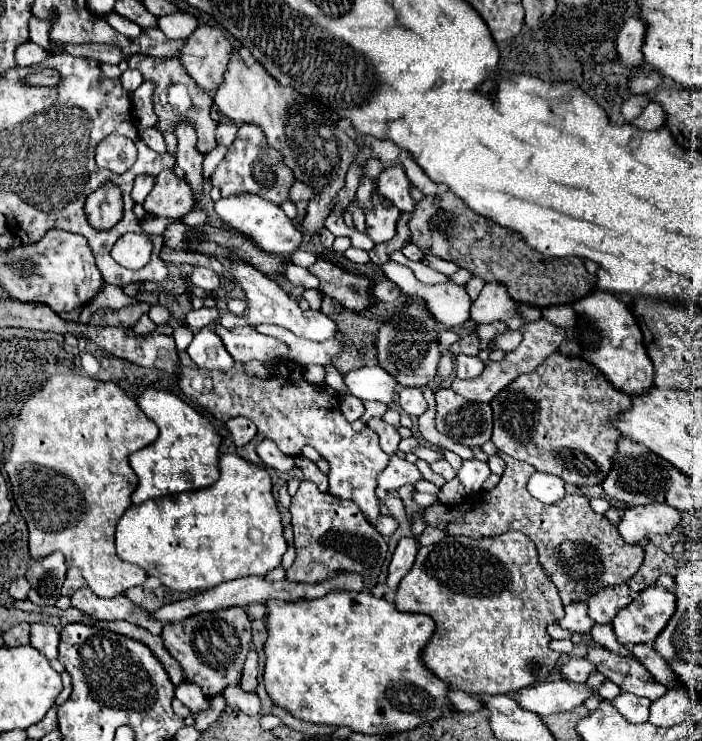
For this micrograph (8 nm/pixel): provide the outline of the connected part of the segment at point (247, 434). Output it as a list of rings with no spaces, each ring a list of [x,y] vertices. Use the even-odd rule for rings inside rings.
[[[234,417],[234,419],[230,419],[226,425],[228,425],[228,429],[230,429],[232,437],[234,437],[236,447],[242,447],[242,445],[250,443],[250,441],[254,439],[254,435],[256,435],[254,423],[250,423],[250,421],[244,419],[244,417]]]

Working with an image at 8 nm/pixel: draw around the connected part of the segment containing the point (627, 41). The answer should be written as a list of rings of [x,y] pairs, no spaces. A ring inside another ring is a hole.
[[[630,17],[622,25],[616,41],[618,57],[624,65],[640,65],[642,63],[642,41],[646,37],[646,23],[640,17]]]

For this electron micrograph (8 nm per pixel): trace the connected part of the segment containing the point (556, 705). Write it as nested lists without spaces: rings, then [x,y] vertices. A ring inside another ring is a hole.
[[[552,681],[552,683],[540,683],[534,687],[526,687],[518,691],[518,703],[520,707],[534,711],[536,715],[552,715],[562,711],[572,711],[578,705],[584,705],[588,697],[594,695],[594,689],[586,683],[572,683],[572,681]]]

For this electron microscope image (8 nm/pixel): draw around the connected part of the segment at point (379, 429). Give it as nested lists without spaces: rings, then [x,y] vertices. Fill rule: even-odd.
[[[372,417],[372,419],[368,421],[368,427],[378,433],[382,451],[388,453],[388,455],[394,455],[396,449],[398,449],[398,443],[400,443],[400,439],[402,439],[402,437],[398,435],[398,429],[392,427],[392,425],[388,425],[382,417]]]

